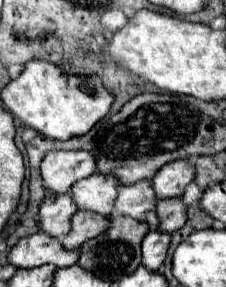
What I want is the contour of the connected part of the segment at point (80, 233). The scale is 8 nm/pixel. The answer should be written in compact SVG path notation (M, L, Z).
M77 211L73 217L73 229L63 239L65 249L79 249L79 245L83 245L83 241L93 239L99 233L103 233L103 229L107 229L107 225L109 225L109 217L99 217L99 213Z

